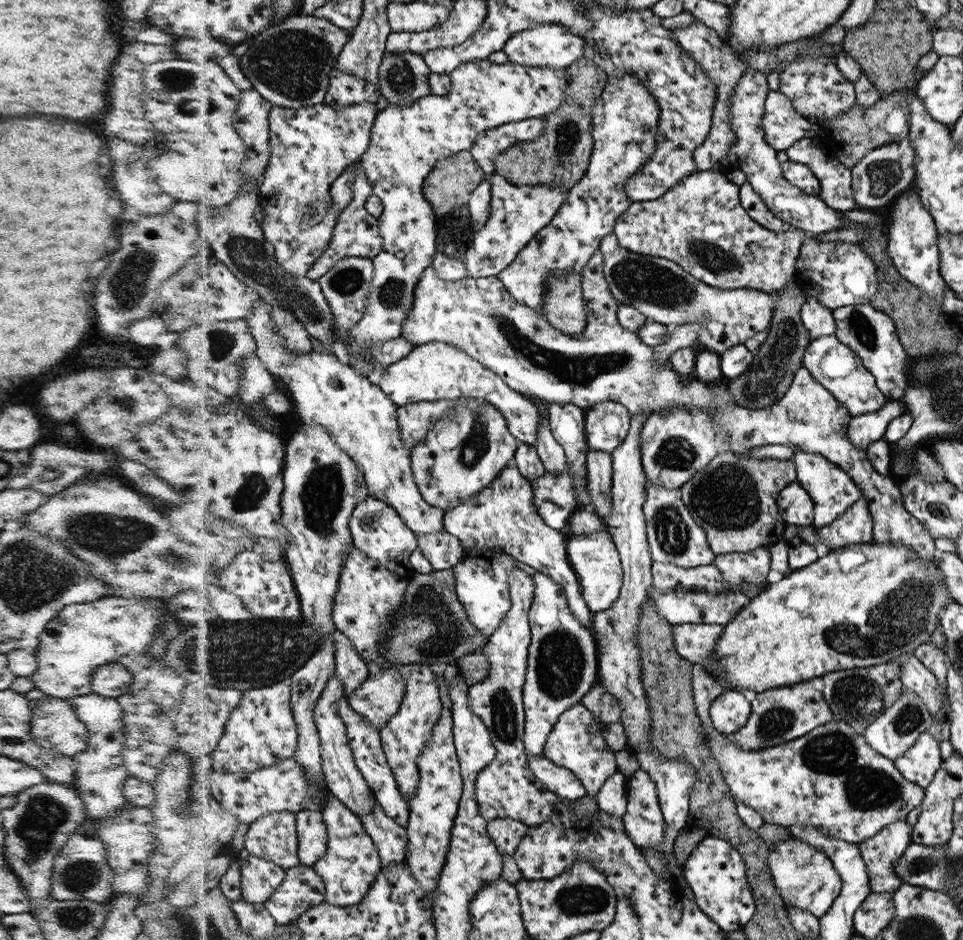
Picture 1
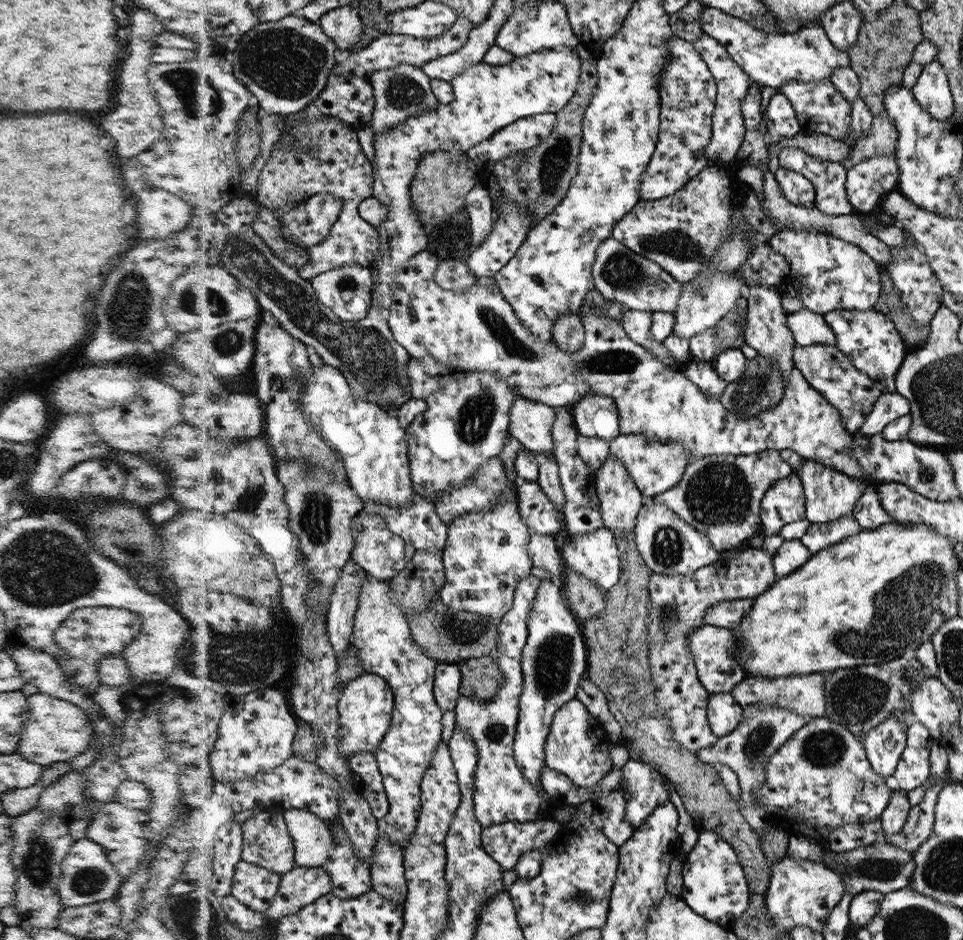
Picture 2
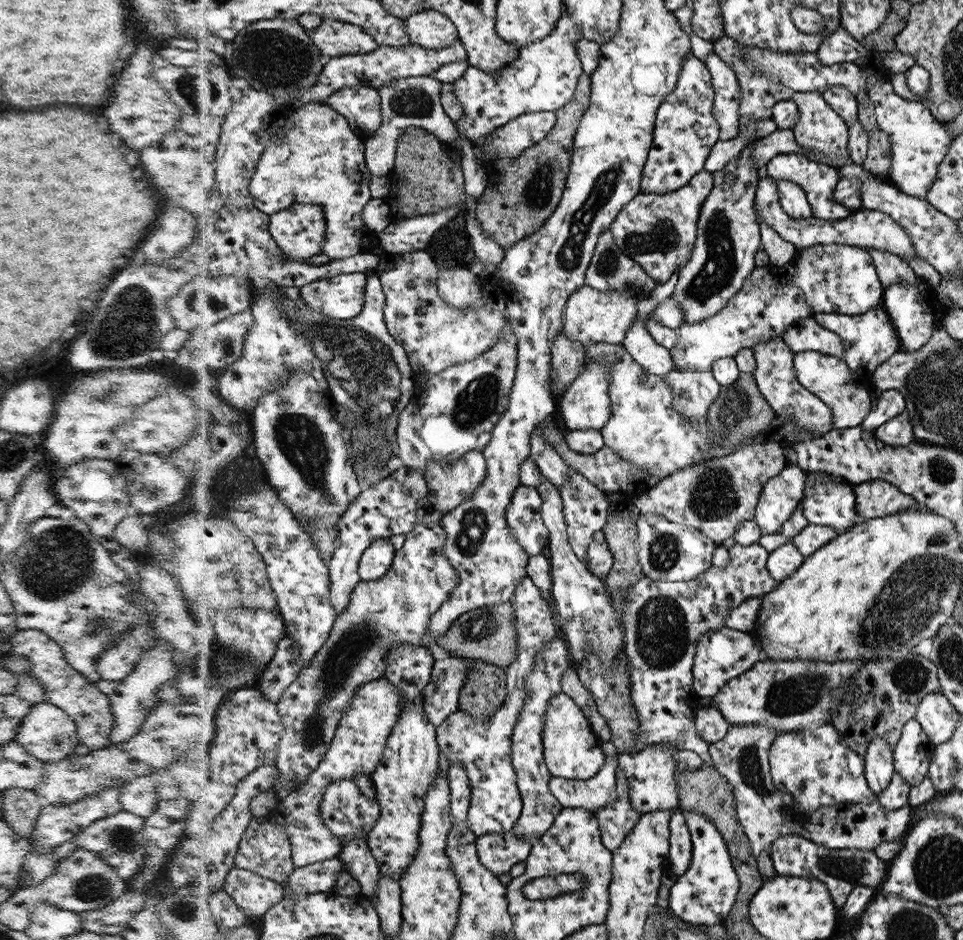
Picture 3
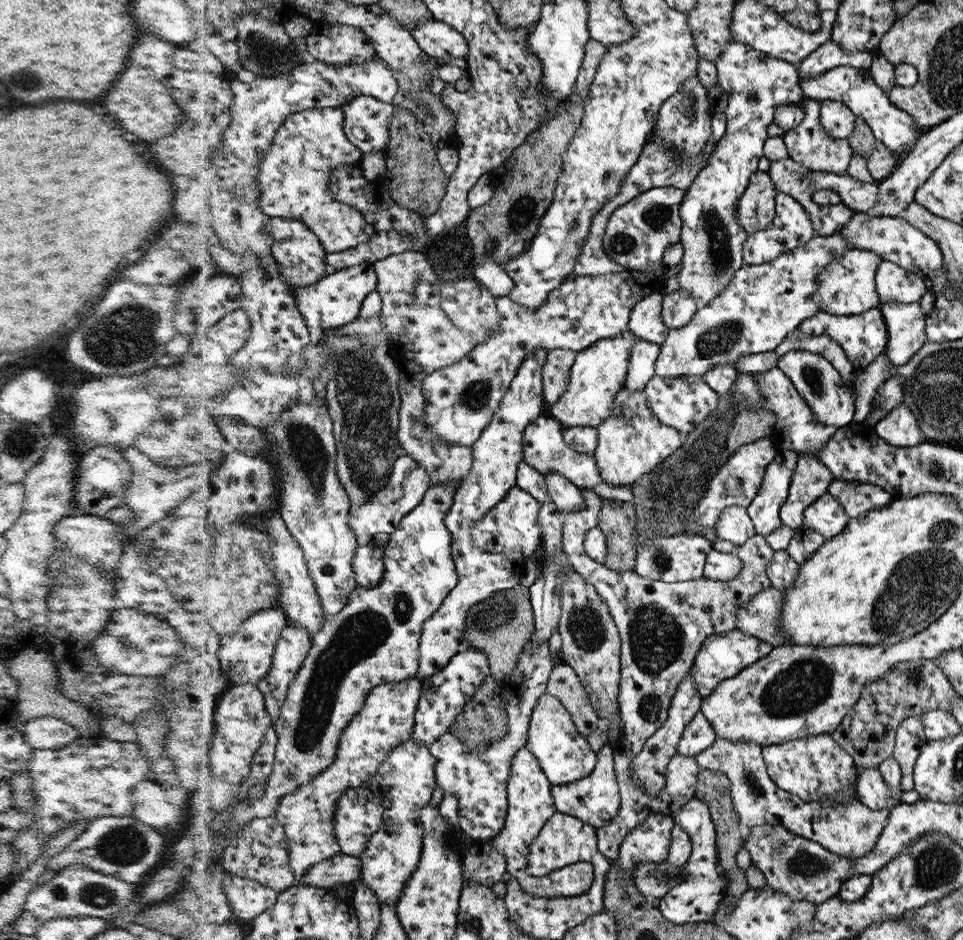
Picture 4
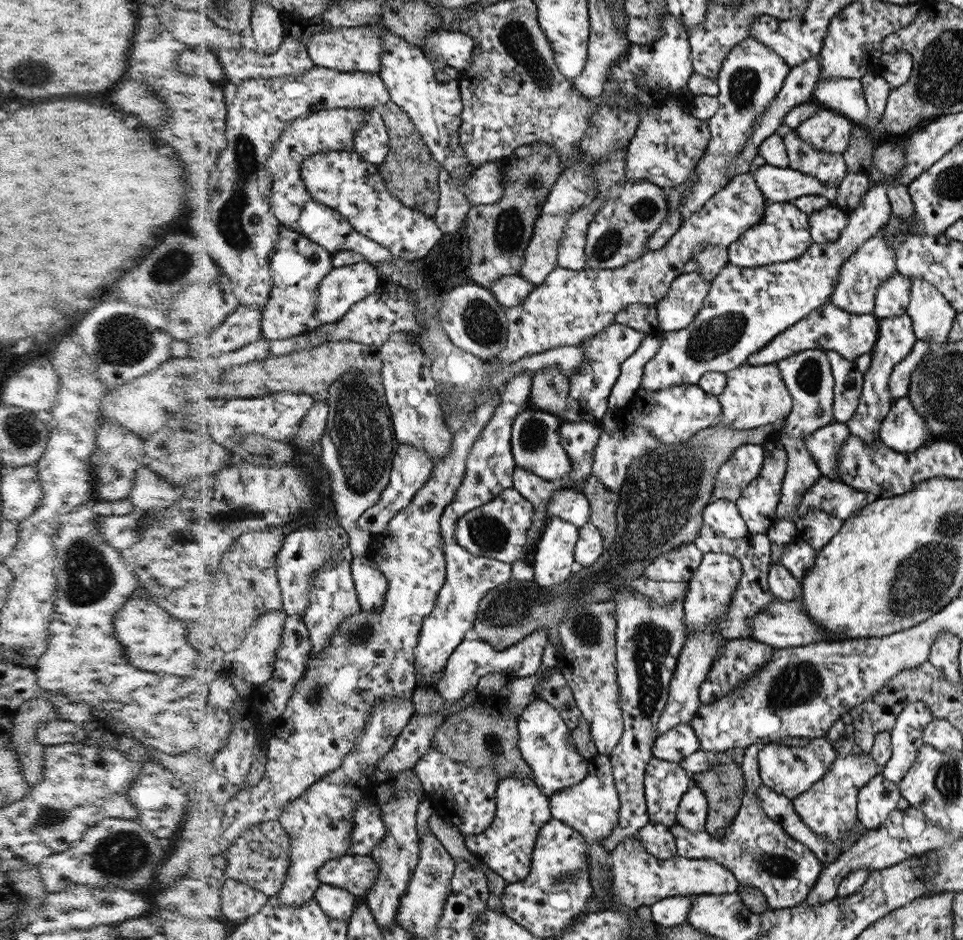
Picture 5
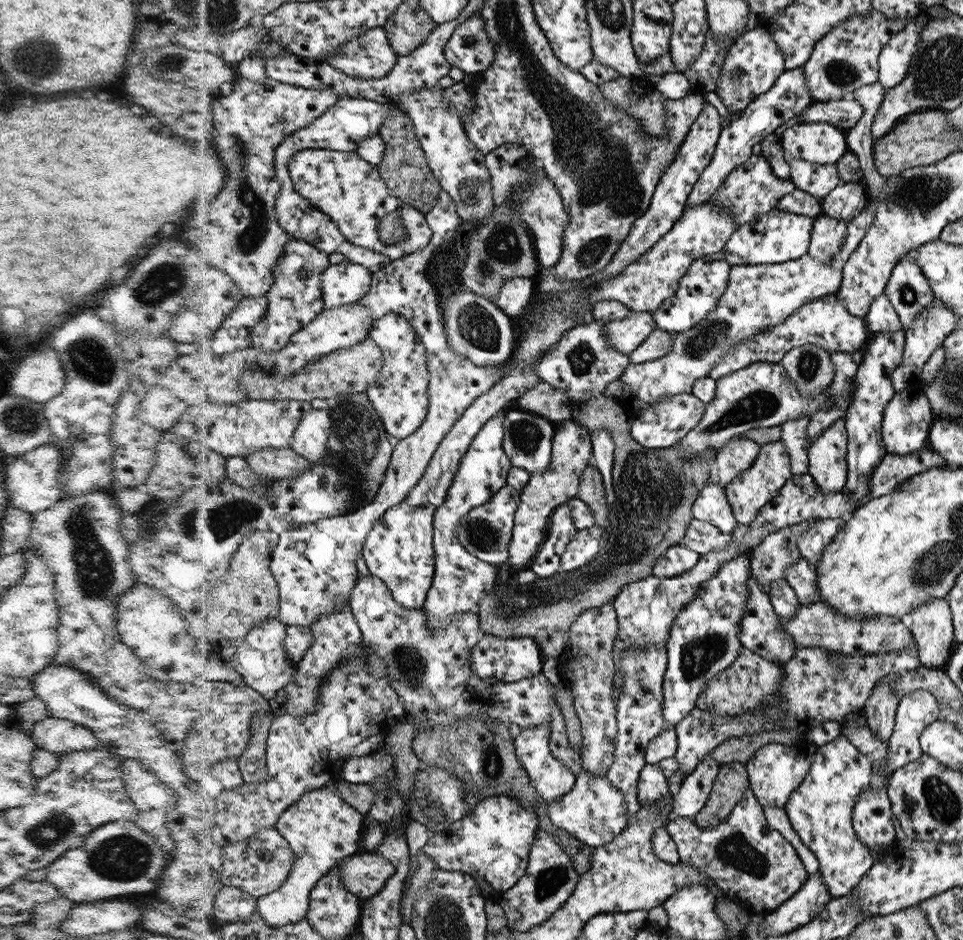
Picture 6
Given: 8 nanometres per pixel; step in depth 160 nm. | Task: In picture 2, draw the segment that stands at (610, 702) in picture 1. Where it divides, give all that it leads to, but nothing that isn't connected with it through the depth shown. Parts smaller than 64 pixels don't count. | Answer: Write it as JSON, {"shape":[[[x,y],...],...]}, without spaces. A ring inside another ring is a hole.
{"shape":[[[582,677],[578,681],[575,698],[582,702],[588,712],[601,722],[608,738],[617,744],[621,738],[621,726],[609,711],[606,695],[592,681]]]}

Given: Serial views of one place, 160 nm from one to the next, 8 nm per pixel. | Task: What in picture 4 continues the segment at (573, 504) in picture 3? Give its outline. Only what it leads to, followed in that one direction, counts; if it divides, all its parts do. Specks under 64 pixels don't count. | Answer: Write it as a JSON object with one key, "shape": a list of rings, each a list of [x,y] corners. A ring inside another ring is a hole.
{"shape":[[[582,488],[582,492],[585,498],[585,507],[574,512],[567,512],[563,516],[563,551],[567,554],[567,560],[571,567],[576,570],[576,573],[592,584],[596,592],[603,598],[621,638],[621,679],[617,701],[619,702],[620,716],[625,725],[618,740],[611,745],[615,754],[613,758],[614,771],[621,797],[621,808],[612,823],[597,829],[598,849],[610,860],[613,860],[620,855],[621,845],[625,843],[626,836],[633,831],[633,828],[644,823],[655,812],[656,801],[650,794],[646,794],[646,791],[642,790],[640,786],[634,784],[634,777],[632,776],[633,759],[645,746],[646,739],[649,739],[668,719],[672,698],[676,694],[677,688],[690,674],[697,652],[701,650],[705,640],[714,634],[722,634],[736,629],[737,612],[741,610],[744,604],[750,602],[756,593],[768,590],[771,587],[771,582],[767,578],[766,567],[769,560],[774,556],[775,550],[768,546],[765,537],[758,534],[751,536],[741,545],[735,545],[730,540],[724,540],[720,537],[711,540],[713,549],[726,553],[734,552],[743,561],[741,575],[726,582],[708,580],[702,577],[682,583],[664,583],[660,580],[640,577],[633,571],[616,572],[614,569],[609,569],[598,563],[585,553],[583,547],[585,534],[598,524],[602,497],[596,495],[590,488]]]}

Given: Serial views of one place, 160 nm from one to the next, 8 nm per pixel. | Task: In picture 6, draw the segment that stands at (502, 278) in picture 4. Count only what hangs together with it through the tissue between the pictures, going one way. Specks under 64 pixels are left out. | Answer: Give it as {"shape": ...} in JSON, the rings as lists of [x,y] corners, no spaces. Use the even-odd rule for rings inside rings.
{"shape":[[[514,277],[503,284],[496,297],[495,305],[510,318],[524,315],[536,297],[536,281],[529,278]]]}

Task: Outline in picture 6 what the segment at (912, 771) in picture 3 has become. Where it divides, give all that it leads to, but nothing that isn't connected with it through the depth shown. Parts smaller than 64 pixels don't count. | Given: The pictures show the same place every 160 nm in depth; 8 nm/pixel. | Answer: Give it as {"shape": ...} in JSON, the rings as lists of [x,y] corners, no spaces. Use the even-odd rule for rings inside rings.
{"shape":[[[918,689],[908,692],[908,694],[905,694],[905,697],[899,700],[895,714],[895,727],[888,740],[889,754],[887,757],[889,760],[887,760],[887,766],[884,767],[884,776],[886,778],[892,778],[892,773],[906,767],[908,763],[913,763],[921,758],[922,754],[924,754],[920,743],[922,731],[939,719],[940,704],[935,696],[927,690]]]}

